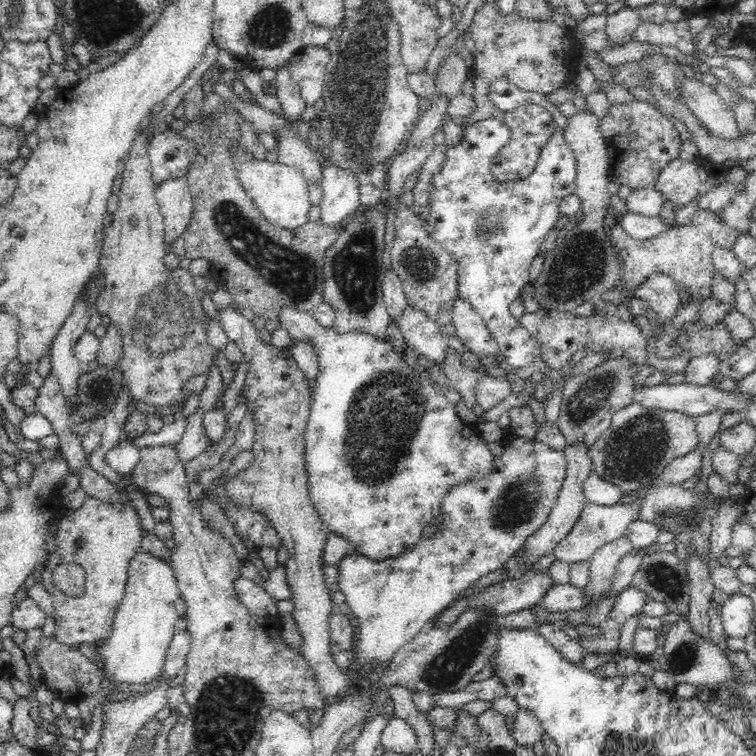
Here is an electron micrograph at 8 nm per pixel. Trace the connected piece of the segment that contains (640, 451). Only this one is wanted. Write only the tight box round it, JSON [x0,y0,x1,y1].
[588,403,698,492]

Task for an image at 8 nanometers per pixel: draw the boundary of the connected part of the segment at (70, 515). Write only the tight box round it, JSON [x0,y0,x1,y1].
[38,497,143,648]

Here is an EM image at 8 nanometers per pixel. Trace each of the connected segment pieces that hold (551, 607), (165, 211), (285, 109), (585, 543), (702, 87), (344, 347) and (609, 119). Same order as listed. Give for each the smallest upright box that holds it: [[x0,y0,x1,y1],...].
[[535,584,588,614],[155,178,193,245],[276,65,311,122],[554,500,643,565],[679,76,742,140],[278,307,493,560],[600,100,681,190]]

